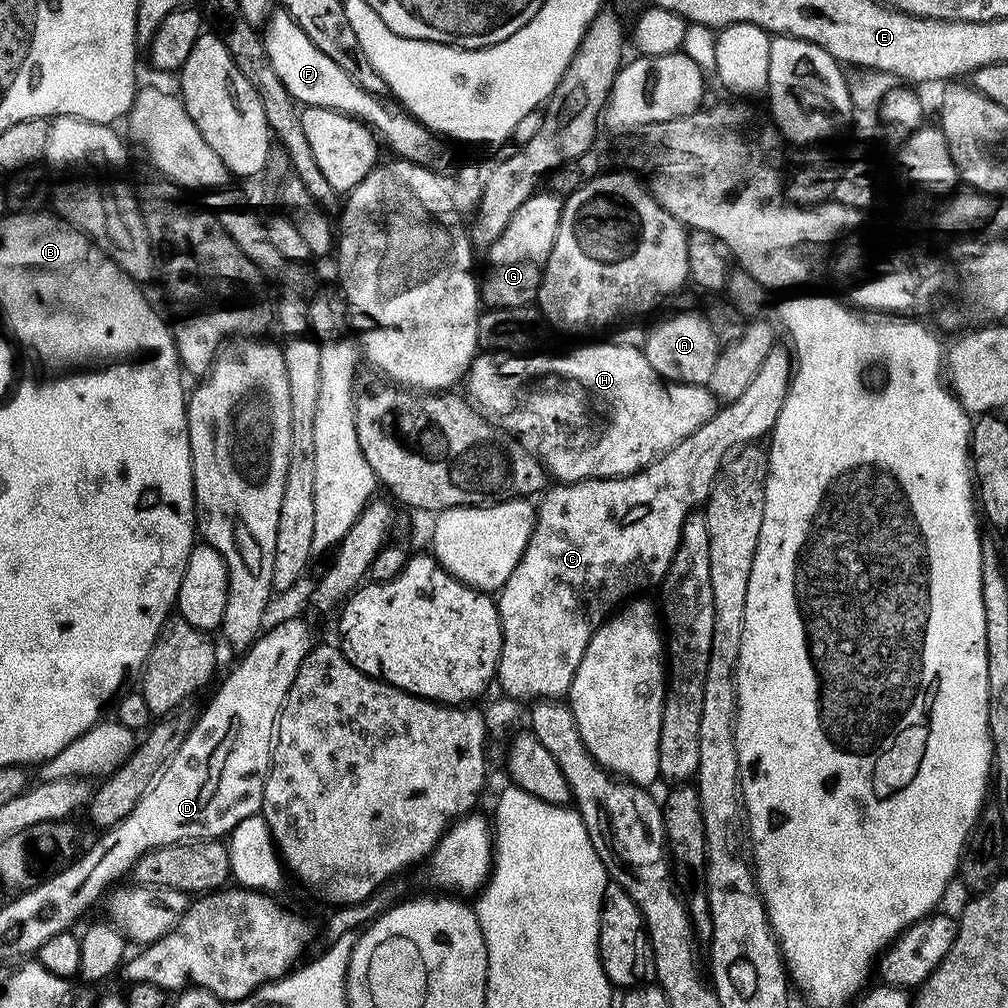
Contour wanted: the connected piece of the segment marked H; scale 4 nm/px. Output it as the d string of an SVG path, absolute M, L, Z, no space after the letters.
M609 342L609 344L580 344L577 348L566 349L565 352L544 351L540 350L535 354L501 354L496 350L481 351L472 359L472 364L468 368L466 378L471 380L472 384L466 388L466 396L481 413L489 412L492 416L511 416L512 418L517 415L519 410L516 392L520 392L520 389L524 388L524 384L528 384L528 376L540 376L540 372L548 372L548 376L544 376L544 380L552 380L552 376L556 376L556 380L564 380L564 384L568 384L568 388L564 388L564 396L568 396L568 404L580 404L580 416L584 416L584 420L588 420L588 424L592 424L592 428L580 428L580 432L584 432L584 436L596 436L596 440L556 440L556 444L536 444L536 448L540 448L538 459L544 465L547 475L551 479L553 476L553 481L561 484L573 484L579 480L615 480L617 476L633 476L634 473L642 471L648 465L660 459L665 452L670 451L674 446L678 446L678 442L690 438L690 434L694 434L694 430L698 430L698 426L710 422L710 418L715 416L718 411L718 401L707 386L703 384L681 384L665 380L664 377L656 373L654 366L650 366L650 362L644 357L643 351L635 344L617 344L615 342Z

